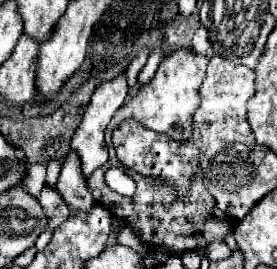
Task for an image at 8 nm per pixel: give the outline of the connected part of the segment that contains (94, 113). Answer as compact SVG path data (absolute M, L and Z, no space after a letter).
M122 71L114 79L100 83L94 89L92 97L90 97L90 103L86 107L86 113L82 117L82 123L78 125L78 129L74 131L74 137L72 137L72 149L78 153L78 157L82 161L82 171L84 171L86 177L94 169L102 167L108 161L108 149L106 149L106 143L104 143L104 131L106 131L106 125L110 123L112 115L116 113L116 109L124 103L126 95L128 95L128 81L126 81L126 71Z

